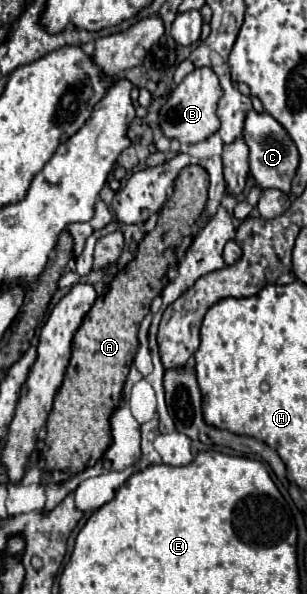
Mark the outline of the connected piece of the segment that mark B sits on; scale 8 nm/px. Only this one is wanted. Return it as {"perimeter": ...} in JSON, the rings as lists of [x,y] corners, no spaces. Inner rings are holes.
{"perimeter":[[[210,67],[194,69],[190,75],[182,79],[180,85],[170,93],[168,101],[160,109],[160,129],[168,139],[178,139],[184,145],[200,143],[208,139],[212,133],[218,131],[220,121],[216,117],[216,105],[222,97],[222,89],[218,83],[218,77]]]}

